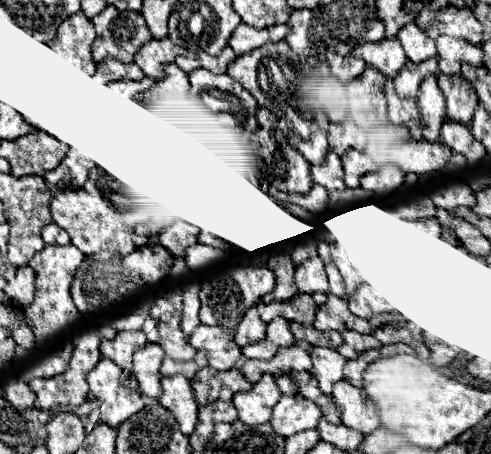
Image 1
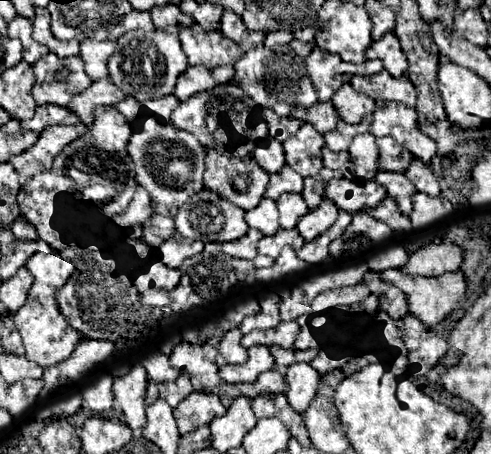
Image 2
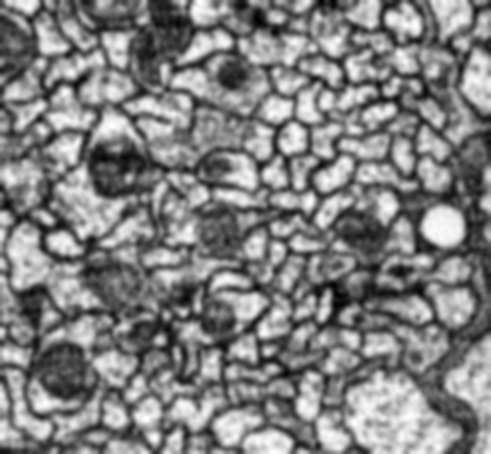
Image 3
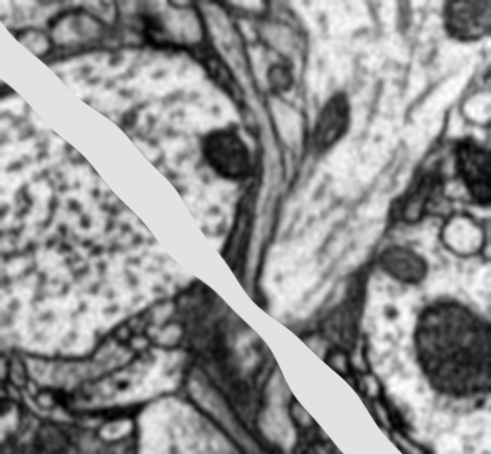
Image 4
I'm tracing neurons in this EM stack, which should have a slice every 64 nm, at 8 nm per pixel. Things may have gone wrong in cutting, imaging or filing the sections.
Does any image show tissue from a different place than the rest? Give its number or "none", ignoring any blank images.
4

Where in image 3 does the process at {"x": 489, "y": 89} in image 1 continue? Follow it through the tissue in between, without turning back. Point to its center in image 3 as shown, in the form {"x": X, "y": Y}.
{"x": 429, "y": 110}

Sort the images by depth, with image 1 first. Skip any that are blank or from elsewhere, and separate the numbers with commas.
1, 2, 3

